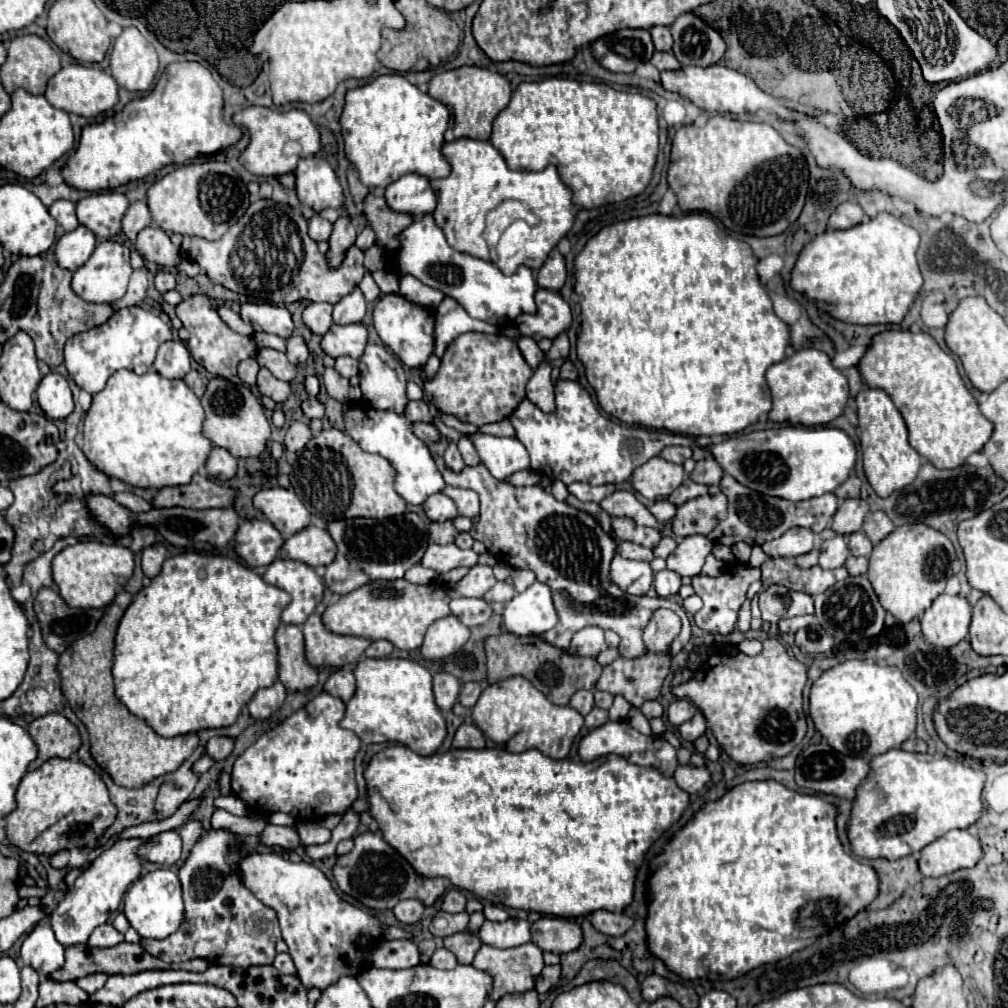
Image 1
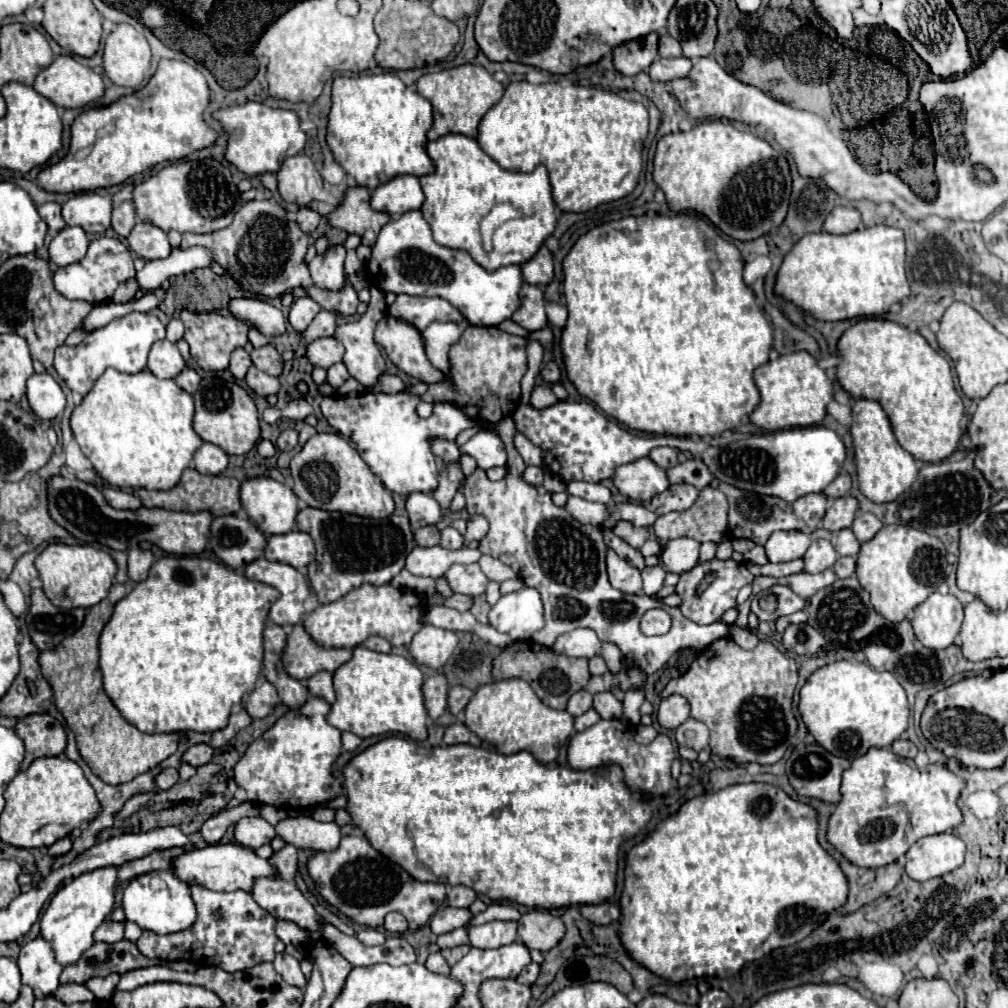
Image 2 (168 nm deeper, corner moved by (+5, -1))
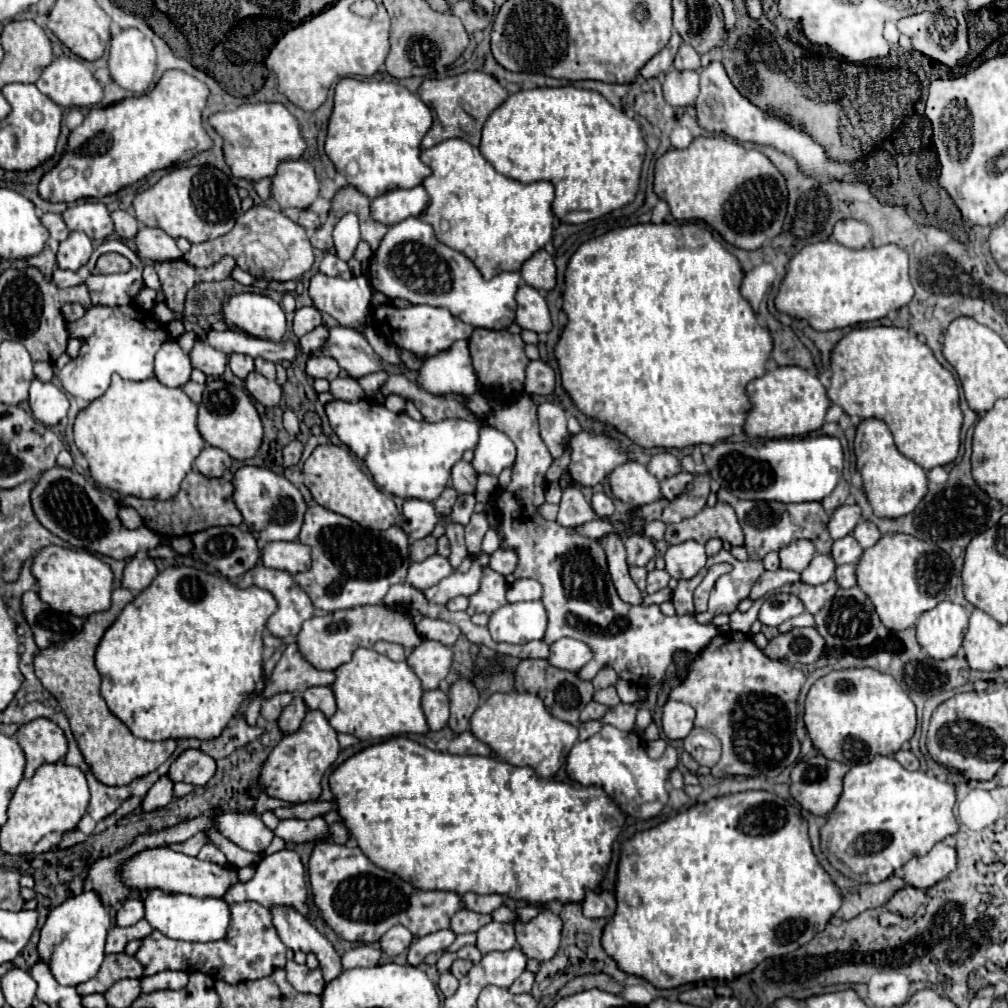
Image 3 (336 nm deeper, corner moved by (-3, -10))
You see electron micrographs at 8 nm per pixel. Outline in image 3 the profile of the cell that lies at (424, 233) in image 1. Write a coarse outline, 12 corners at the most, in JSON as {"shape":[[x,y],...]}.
{"shape":[[420,218],[388,228],[370,284],[506,330],[520,272],[484,280]]}

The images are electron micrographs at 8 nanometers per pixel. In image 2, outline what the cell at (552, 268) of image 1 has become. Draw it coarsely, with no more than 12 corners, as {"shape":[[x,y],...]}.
{"shape":[[546,245],[520,265],[524,281],[548,285],[552,281],[552,253]]}

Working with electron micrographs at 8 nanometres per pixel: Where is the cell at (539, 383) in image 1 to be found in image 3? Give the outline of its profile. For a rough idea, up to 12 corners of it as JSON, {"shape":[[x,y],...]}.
{"shape":[[544,402],[538,406],[540,434],[550,454],[560,458],[566,442],[566,412]]}

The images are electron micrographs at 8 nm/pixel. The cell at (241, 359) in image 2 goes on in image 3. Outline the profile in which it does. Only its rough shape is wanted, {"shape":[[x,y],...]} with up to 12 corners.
{"shape":[[230,354],[230,370],[244,380],[254,370],[248,354]]}

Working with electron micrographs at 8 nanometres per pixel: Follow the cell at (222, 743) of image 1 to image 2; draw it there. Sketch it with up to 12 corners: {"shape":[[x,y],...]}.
{"shape":[[190,745],[182,761],[200,767],[212,759],[210,745]]}

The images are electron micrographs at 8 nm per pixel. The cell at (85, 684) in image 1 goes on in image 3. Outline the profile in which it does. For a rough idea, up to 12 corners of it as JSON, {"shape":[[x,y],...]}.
{"shape":[[126,604],[92,614],[40,650],[36,676],[68,716],[94,776],[124,786],[154,772],[176,740],[136,738],[100,694],[94,664]]}

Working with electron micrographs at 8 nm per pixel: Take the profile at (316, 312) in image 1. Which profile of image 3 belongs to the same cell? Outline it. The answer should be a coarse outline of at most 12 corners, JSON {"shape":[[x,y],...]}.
{"shape":[[316,306],[296,310],[294,334],[302,338],[322,324]]}

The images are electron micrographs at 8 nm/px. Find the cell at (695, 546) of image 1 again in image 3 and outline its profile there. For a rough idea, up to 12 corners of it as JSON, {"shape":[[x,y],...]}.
{"shape":[[688,540],[668,546],[666,572],[676,580],[706,566],[702,544]]}

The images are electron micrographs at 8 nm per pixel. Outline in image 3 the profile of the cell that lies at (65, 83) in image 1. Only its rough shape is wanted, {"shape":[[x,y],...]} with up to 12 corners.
{"shape":[[60,56],[36,88],[64,110],[102,102],[82,60]]}

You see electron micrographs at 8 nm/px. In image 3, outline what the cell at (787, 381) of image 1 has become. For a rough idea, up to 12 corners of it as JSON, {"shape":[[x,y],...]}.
{"shape":[[800,366],[750,382],[744,432],[820,430],[832,404]]}

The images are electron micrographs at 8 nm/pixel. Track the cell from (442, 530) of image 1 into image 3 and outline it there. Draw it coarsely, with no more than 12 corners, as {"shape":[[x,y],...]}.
{"shape":[[434,536],[412,542],[410,558],[422,562],[436,554]]}

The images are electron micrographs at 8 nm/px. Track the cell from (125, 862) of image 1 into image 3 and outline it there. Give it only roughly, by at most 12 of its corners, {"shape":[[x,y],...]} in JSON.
{"shape":[[98,892],[56,906],[40,960],[64,986],[96,976],[110,914]]}

